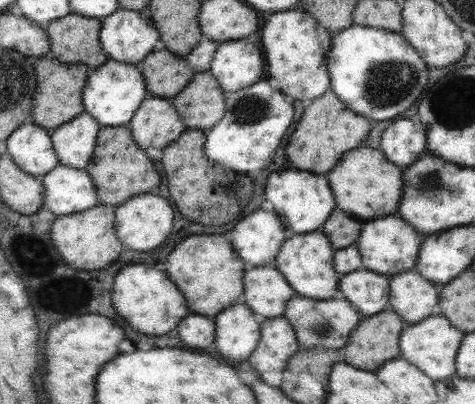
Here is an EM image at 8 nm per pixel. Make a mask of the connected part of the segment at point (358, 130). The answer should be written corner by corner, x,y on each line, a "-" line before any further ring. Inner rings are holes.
329,88
321,96
305,103
299,122
287,140
285,156
295,168
323,174
337,164
343,152
361,144
369,129
368,119
349,110

